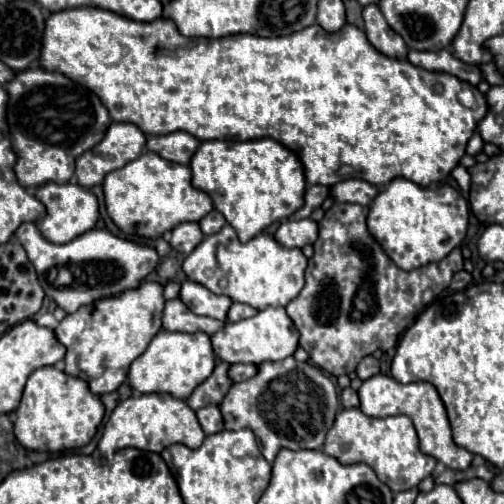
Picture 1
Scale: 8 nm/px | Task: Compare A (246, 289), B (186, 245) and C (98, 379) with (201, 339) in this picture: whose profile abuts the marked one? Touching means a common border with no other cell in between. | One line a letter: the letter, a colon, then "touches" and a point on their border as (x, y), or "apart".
A: apart
B: apart
C: touches (141, 354)

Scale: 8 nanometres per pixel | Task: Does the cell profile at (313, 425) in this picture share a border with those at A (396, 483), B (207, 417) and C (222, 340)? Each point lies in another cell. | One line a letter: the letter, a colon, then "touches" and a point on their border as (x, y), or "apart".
A: touches (330, 428)
B: touches (222, 416)
C: touches (275, 360)

